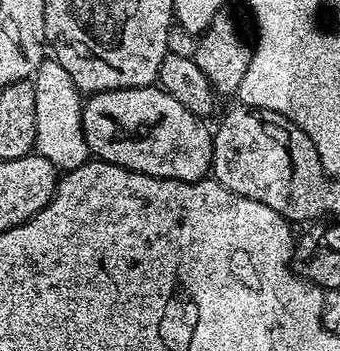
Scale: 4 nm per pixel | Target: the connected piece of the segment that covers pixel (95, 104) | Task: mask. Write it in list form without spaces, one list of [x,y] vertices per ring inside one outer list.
[[[159,85],[139,86],[125,90],[107,90],[91,95],[83,103],[83,130],[86,144],[99,161],[109,162],[155,178],[169,178],[183,182],[198,182],[209,177],[212,169],[213,131],[201,115],[190,112],[174,100]]]

